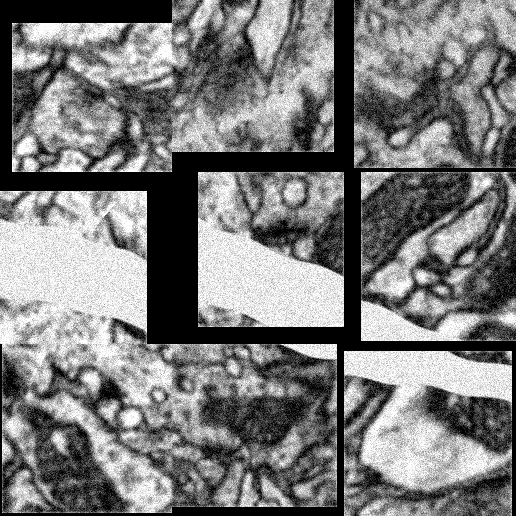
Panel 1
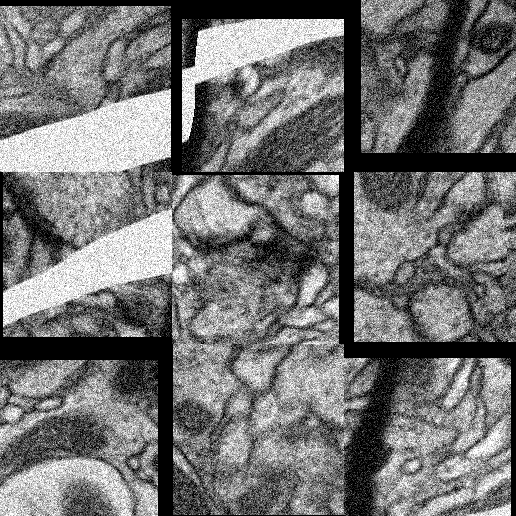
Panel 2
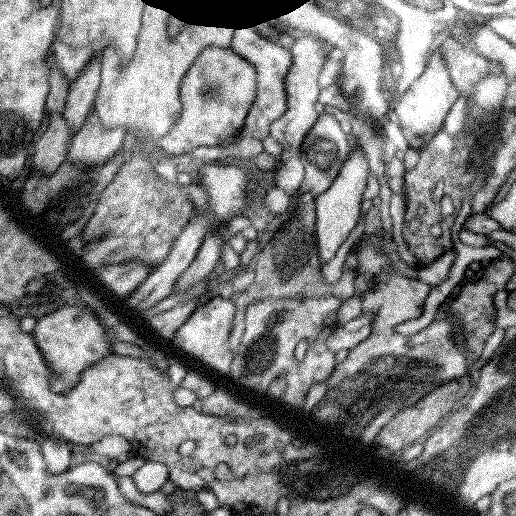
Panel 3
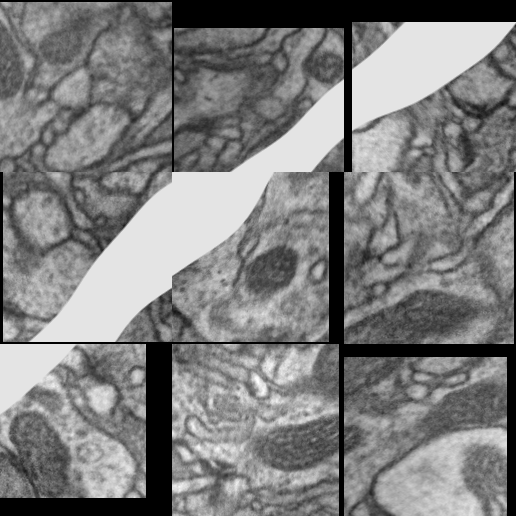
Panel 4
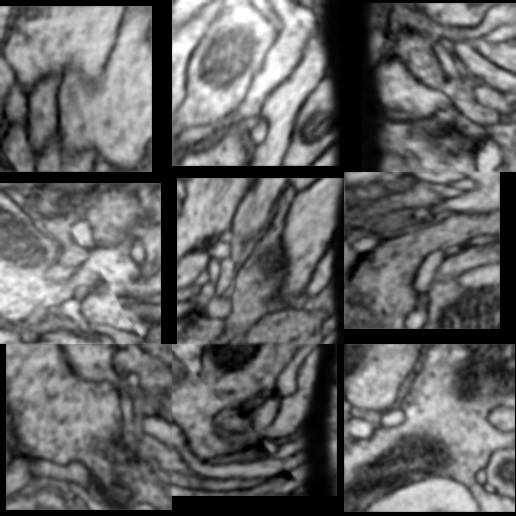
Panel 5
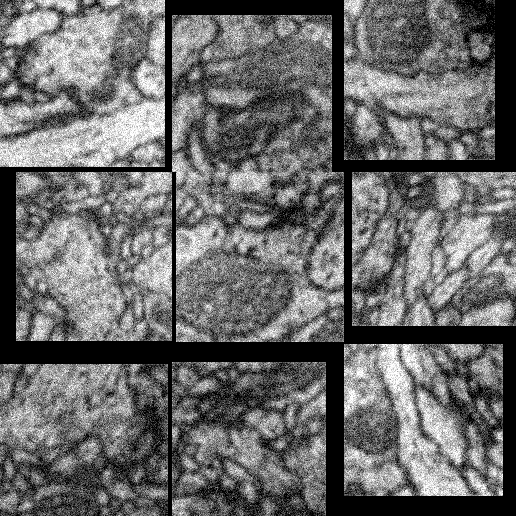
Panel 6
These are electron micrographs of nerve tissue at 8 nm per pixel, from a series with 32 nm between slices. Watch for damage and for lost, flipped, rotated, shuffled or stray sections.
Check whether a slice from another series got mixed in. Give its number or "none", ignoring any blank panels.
6

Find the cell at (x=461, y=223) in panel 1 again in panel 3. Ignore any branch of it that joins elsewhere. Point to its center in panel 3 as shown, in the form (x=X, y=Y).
(x=411, y=425)

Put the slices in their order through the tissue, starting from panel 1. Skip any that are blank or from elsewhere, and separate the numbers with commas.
1, 3, 4, 2, 5

